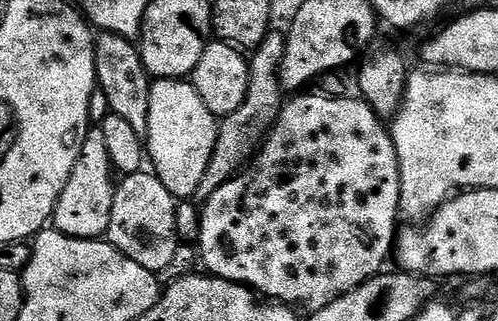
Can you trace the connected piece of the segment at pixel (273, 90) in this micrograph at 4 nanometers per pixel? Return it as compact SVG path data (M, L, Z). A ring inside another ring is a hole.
M268 34L261 46L249 56L249 86L245 94L245 102L233 110L233 114L222 117L217 146L213 146L213 158L209 158L209 166L201 177L201 186L197 186L194 199L206 202L211 195L225 182L243 171L245 165L258 153L262 143L267 139L267 133L277 122L279 112L285 103L285 92L279 82L279 66L285 54L286 39L282 35Z

